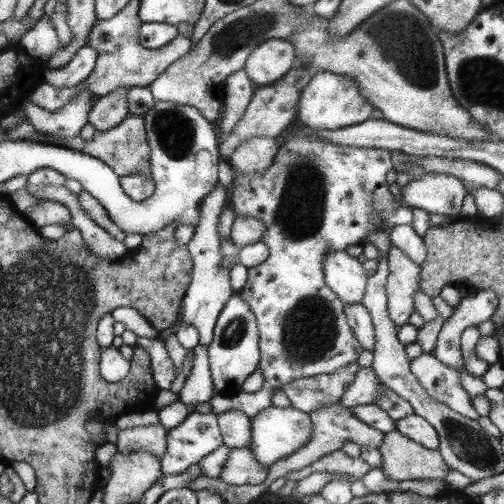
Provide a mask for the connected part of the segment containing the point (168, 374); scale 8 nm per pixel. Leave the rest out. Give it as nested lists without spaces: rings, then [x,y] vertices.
[[[137,336],[135,340],[137,346],[141,346],[145,350],[150,359],[150,370],[155,387],[160,390],[168,390],[173,382],[174,369],[169,355],[165,350],[163,340],[156,338],[143,338]]]

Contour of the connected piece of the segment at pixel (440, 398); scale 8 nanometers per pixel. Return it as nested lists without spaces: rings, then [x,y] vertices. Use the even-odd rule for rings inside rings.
[[[423,352],[415,360],[409,361],[409,367],[426,396],[467,419],[477,421],[479,416],[471,407],[470,397],[462,390],[454,369]]]

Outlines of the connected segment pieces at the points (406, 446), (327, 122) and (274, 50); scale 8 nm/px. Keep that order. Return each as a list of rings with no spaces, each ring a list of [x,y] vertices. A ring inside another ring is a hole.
[[[396,430],[387,432],[377,448],[381,455],[381,470],[389,480],[443,480],[449,466],[438,449],[422,448]]]
[[[314,72],[299,94],[296,105],[297,120],[313,130],[337,130],[359,124],[371,116],[373,106],[359,94],[357,82],[353,78],[333,74],[333,72]]]
[[[269,39],[255,47],[242,70],[255,86],[278,81],[295,65],[295,48],[288,40]]]

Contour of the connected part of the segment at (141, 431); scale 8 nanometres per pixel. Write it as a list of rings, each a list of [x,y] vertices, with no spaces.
[[[149,424],[118,431],[115,449],[119,453],[133,453],[143,449],[157,459],[163,457],[166,447],[166,432],[161,426]]]

